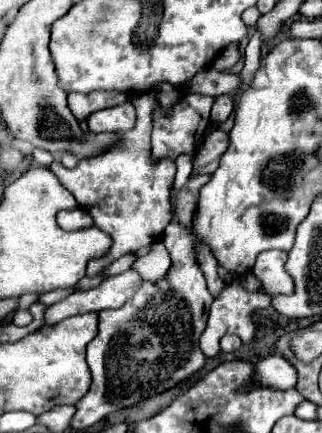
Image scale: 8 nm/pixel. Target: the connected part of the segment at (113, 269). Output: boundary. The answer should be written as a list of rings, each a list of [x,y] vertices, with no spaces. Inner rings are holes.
[[[127,254],[127,256],[121,256],[119,260],[115,260],[115,262],[111,262],[101,274],[103,276],[117,276],[117,274],[121,274],[121,272],[125,272],[125,270],[129,270],[129,266],[135,262],[135,256],[133,254]]]

